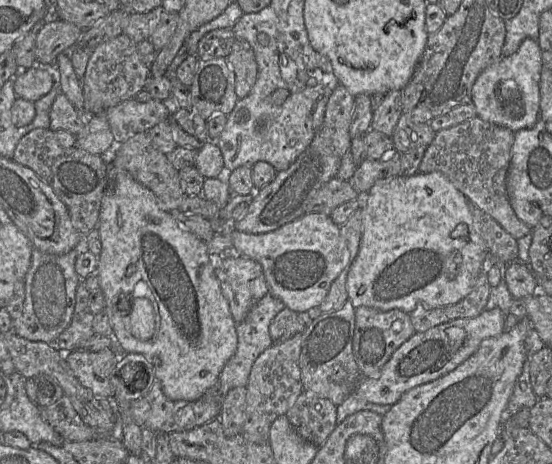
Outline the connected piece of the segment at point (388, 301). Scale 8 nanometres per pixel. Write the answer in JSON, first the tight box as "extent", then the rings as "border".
{"extent":[346,172,489,314],"border":[[[418,172],[411,176],[400,175],[379,180],[365,195],[362,195],[360,207],[362,208],[362,237],[346,281],[348,297],[355,308],[367,306],[381,311],[399,309],[411,314],[418,309],[447,307],[465,298],[475,287],[479,275],[483,271],[486,272],[486,258],[489,253],[483,239],[474,228],[469,201],[443,173]]]}

